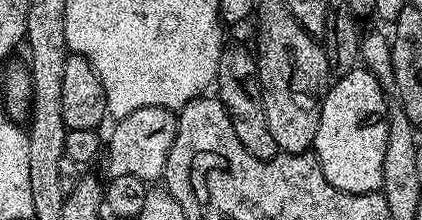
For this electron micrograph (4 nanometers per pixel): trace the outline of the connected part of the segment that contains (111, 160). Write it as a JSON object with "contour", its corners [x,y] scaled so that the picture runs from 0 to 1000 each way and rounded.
{"contour":[[[346,482],[277,541],[270,564],[275,586],[251,618],[254,795],[268,805],[318,791],[318,809],[336,809],[344,827],[377,823],[389,791],[403,664],[417,636],[419,541],[419,514],[410,495],[374,482]]]}

